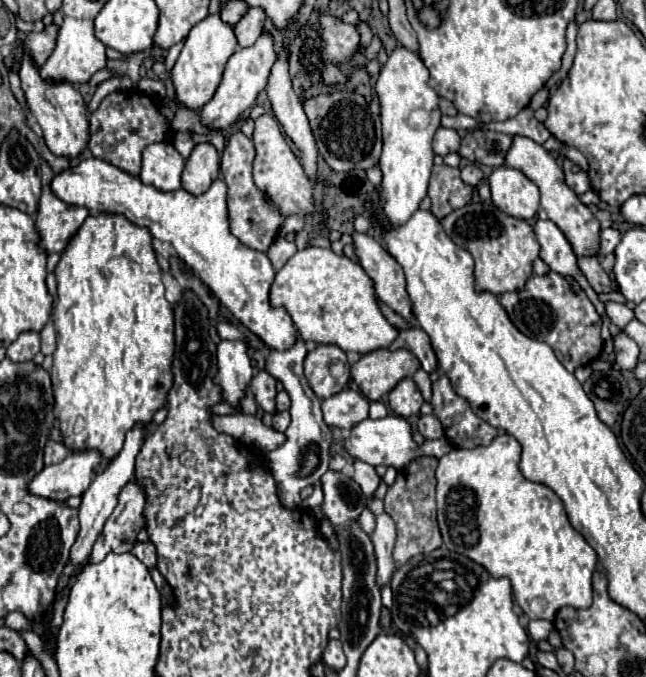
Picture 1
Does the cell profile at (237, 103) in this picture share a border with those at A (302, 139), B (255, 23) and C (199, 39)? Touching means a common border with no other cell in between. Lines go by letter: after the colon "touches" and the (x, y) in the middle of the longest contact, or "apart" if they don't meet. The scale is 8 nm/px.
A: touches (269, 72)
B: touches (252, 43)
C: touches (221, 77)

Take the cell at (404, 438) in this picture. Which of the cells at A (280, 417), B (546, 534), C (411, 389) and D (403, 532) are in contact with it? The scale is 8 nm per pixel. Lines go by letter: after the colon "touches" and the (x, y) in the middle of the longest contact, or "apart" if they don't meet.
A: apart
B: touches (445, 454)
C: touches (398, 415)
D: touches (418, 457)

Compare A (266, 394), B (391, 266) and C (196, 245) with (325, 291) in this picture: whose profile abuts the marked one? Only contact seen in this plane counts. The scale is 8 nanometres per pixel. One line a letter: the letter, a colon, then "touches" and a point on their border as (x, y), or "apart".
A: apart
B: touches (369, 277)
C: touches (281, 306)

